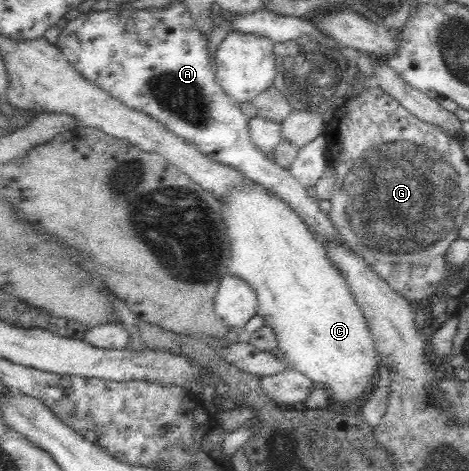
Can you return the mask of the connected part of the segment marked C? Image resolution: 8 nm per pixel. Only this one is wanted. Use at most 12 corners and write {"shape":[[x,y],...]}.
{"shape":[[255,181],[220,200],[228,274],[289,366],[361,404],[379,360],[319,236]]}

